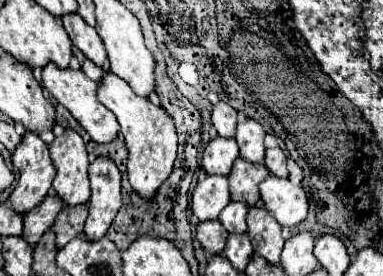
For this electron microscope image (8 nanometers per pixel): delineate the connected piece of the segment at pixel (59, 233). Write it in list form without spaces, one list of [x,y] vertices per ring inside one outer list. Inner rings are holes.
[[[80,203],[80,205],[64,205],[64,209],[58,213],[56,221],[54,221],[54,233],[56,233],[56,245],[58,249],[62,245],[66,245],[70,239],[78,237],[84,229],[84,221],[88,215],[88,205]]]

